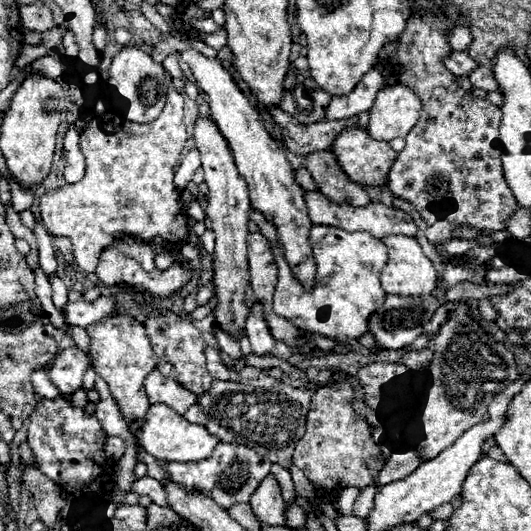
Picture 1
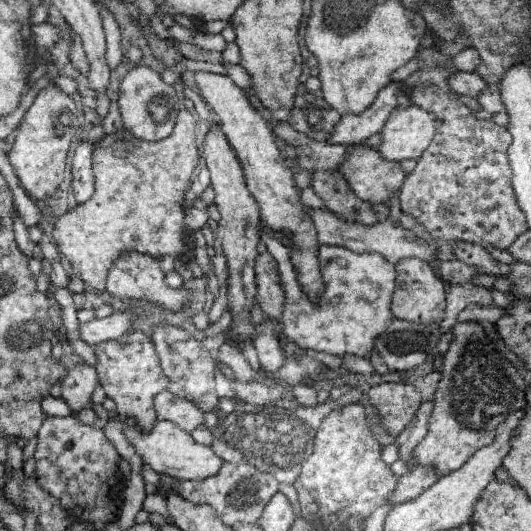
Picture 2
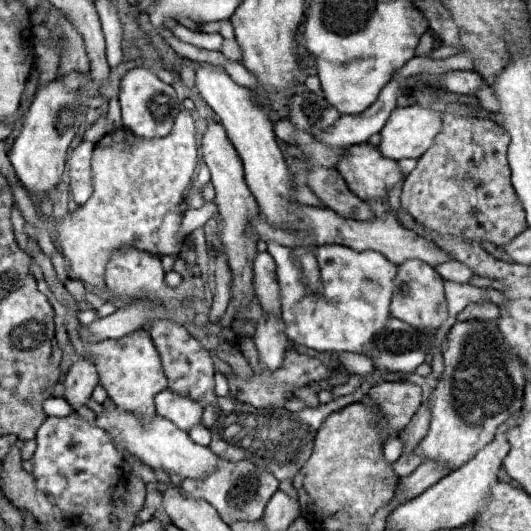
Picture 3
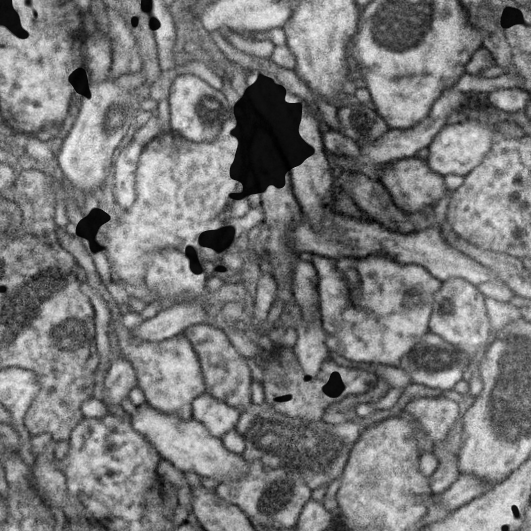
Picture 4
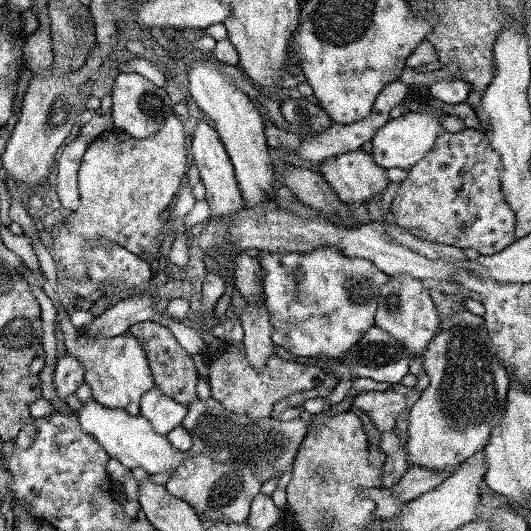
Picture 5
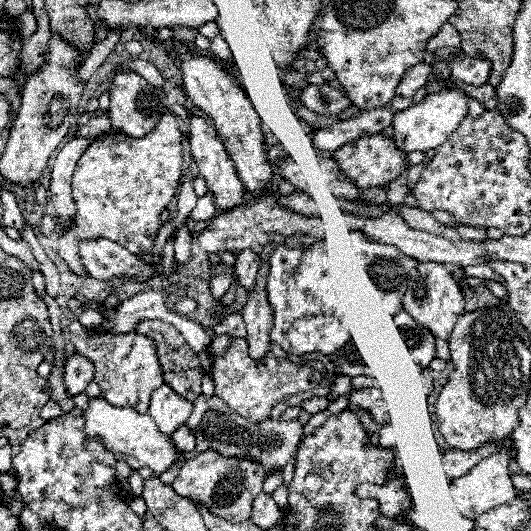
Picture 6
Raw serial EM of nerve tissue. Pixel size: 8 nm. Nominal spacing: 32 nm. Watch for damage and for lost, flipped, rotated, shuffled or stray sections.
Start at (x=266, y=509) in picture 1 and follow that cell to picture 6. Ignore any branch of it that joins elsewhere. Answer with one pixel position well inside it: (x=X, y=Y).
(x=265, y=512)

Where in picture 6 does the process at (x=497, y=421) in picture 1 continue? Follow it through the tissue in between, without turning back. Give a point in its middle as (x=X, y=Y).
(x=488, y=485)

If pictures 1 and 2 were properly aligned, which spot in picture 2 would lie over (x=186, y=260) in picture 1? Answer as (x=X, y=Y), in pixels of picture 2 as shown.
(x=196, y=280)

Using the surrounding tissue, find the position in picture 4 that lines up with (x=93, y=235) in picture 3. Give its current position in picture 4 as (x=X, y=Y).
(x=137, y=238)

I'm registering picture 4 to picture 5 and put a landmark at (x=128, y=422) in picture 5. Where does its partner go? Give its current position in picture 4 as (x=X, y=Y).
(x=180, y=424)

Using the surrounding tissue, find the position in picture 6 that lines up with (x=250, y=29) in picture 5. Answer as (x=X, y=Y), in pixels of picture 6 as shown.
(x=270, y=17)

